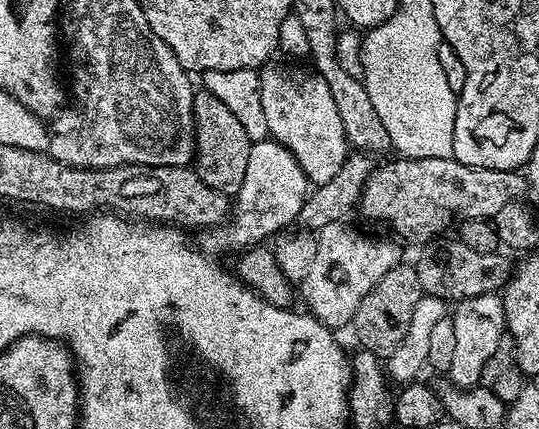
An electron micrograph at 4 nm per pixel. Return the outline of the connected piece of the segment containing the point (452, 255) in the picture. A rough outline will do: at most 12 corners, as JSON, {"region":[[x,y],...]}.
{"region":[[456,237],[420,248],[422,292],[446,301],[497,293],[511,263]]}

